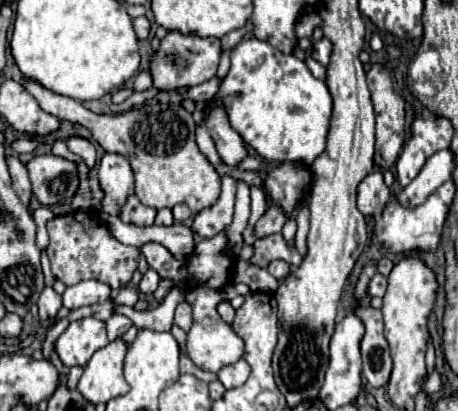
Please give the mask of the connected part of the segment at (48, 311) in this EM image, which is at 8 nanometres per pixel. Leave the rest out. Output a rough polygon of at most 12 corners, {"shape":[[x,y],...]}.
{"shape":[[45,287],[37,301],[39,321],[55,317],[61,295]]}

